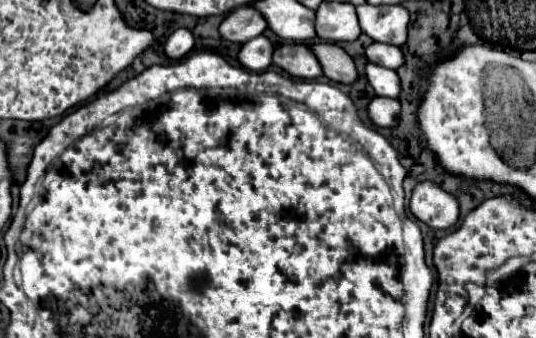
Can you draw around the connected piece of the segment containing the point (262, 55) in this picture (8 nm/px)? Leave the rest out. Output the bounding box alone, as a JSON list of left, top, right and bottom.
[238,36,272,72]

